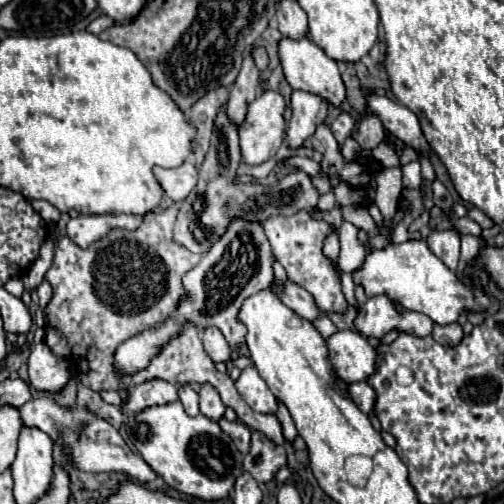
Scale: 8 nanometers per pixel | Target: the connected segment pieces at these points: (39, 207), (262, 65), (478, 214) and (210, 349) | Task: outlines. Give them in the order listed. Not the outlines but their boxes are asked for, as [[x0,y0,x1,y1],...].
[[29,200,59,222],[251,46,269,70],[468,207,494,229],[203,328,231,362]]

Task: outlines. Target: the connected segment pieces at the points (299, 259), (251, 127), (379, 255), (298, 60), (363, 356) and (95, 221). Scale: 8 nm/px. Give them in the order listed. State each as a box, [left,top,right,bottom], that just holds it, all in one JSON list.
[[263,210,347,314],[239,90,287,166],[353,238,495,326],[279,38,345,108],[327,330,377,382],[67,214,143,248]]

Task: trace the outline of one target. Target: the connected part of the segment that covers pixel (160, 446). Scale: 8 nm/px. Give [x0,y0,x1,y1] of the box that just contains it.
[125,400,243,500]

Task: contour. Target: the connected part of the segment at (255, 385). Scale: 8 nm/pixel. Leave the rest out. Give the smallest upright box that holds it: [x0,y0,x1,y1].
[235,366,277,414]

